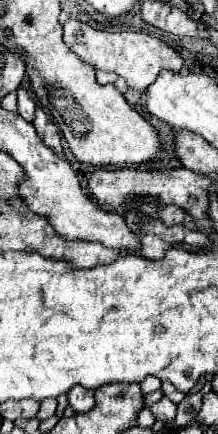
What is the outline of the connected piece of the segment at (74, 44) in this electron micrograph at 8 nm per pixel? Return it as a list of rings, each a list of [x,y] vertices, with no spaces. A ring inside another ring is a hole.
[[[69,17],[63,23],[63,31],[63,41],[71,51],[75,51],[83,61],[91,63],[95,69],[115,71],[135,91],[143,91],[149,83],[153,83],[163,67],[171,71],[179,71],[183,67],[183,59],[175,49],[143,31],[99,31],[75,17]]]

